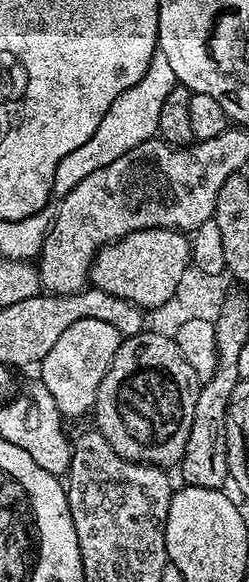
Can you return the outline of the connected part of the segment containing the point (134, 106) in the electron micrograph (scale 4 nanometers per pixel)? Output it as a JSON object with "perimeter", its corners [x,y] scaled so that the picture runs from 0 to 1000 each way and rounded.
{"perimeter":[[[639,86],[602,100],[602,113],[586,127],[522,155],[474,162],[458,168],[458,182],[426,189],[426,203],[394,215],[394,223],[361,230],[361,239],[313,258],[281,258],[249,278],[233,278],[225,294],[225,320],[217,325],[229,338],[253,340],[345,299],[378,299],[378,292],[410,292],[410,285],[442,285],[458,271],[490,271],[506,258],[538,258],[538,251],[570,251],[570,244],[614,239],[635,229],[635,203],[651,191],[651,175],[667,175],[667,162],[715,148],[699,119],[683,115],[683,105],[667,93]]]}

